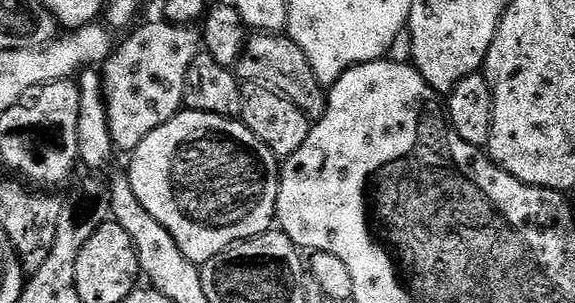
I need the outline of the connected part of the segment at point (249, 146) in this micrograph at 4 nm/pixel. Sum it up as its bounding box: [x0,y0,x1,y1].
[126,111,282,266]

